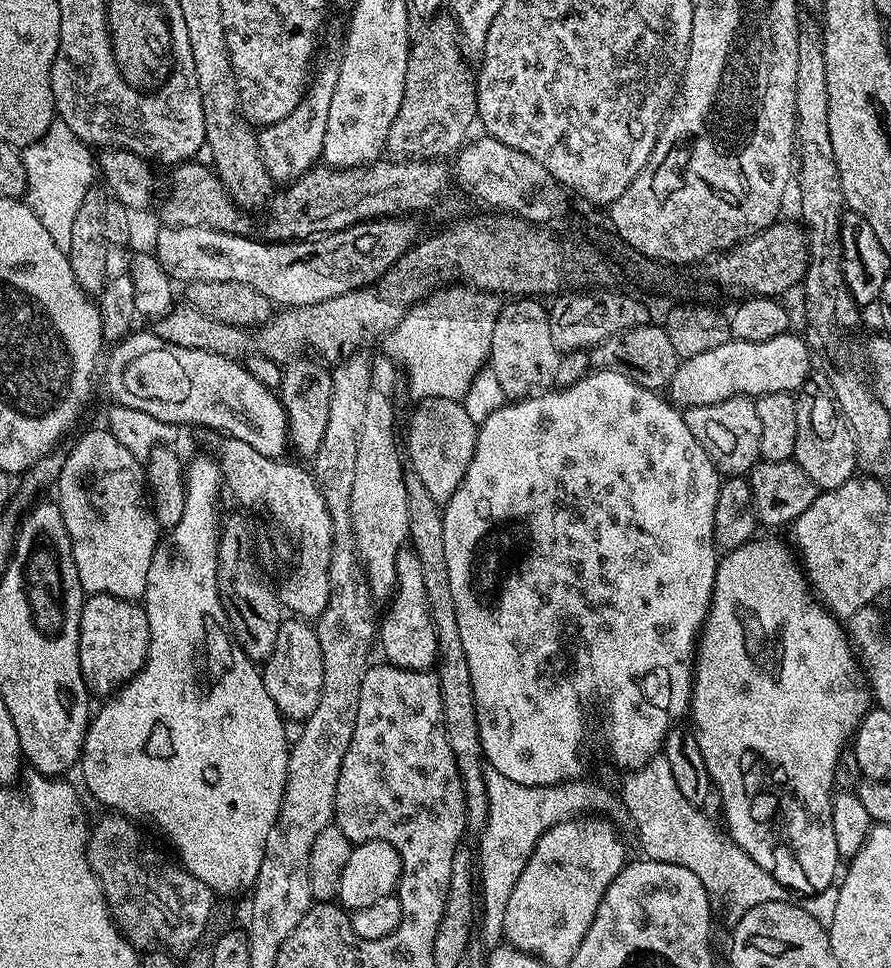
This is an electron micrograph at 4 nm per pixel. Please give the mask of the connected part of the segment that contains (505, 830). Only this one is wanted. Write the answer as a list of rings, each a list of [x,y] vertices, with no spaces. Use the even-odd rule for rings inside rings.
[[[491,766],[484,768],[488,812],[487,822],[480,831],[480,852],[477,850],[476,860],[480,885],[480,927],[488,946],[501,943],[511,891],[521,877],[538,838],[546,829],[584,813],[608,817],[615,825],[625,828],[631,825],[629,810],[617,791],[584,779],[567,780],[554,786],[525,786],[511,781]],[[586,810],[590,812],[584,812]]]

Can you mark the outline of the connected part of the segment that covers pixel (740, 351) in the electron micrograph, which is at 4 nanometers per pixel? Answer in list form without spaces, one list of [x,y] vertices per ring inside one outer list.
[[[791,331],[783,332],[780,336],[766,338],[766,342],[733,338],[715,350],[705,350],[703,354],[694,354],[694,358],[681,359],[674,370],[674,378],[670,378],[668,383],[667,399],[683,410],[710,406],[735,396],[759,398],[779,392],[799,393],[809,383],[808,371],[812,368],[814,356],[803,335],[792,335]]]

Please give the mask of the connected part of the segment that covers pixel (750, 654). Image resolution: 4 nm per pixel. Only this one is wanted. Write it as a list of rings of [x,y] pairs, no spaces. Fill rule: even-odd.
[[[760,539],[749,540],[738,550],[727,553],[716,565],[710,610],[704,620],[704,627],[700,629],[700,639],[696,646],[696,663],[692,673],[690,727],[696,734],[702,758],[706,758],[706,770],[718,796],[720,792],[724,820],[728,823],[727,835],[732,843],[739,846],[746,854],[750,854],[750,858],[761,864],[778,883],[786,886],[789,893],[811,894],[833,887],[837,879],[836,867],[839,864],[841,867],[842,864],[842,858],[838,854],[838,842],[834,842],[832,821],[835,768],[839,766],[840,756],[855,737],[860,719],[870,710],[870,692],[866,687],[865,673],[858,663],[857,653],[850,643],[845,625],[810,591],[803,567],[798,563],[797,553],[789,545],[788,549],[780,540]]]

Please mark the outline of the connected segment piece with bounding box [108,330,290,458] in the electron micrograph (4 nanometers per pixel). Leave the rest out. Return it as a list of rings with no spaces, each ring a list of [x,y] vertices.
[[[152,330],[133,331],[113,348],[116,349],[108,356],[108,392],[115,403],[142,410],[167,424],[204,424],[200,426],[214,432],[223,432],[227,437],[242,438],[242,442],[254,446],[258,454],[280,458],[285,455],[284,451],[289,451],[288,415],[279,395],[267,388],[261,380],[254,378],[254,374],[250,374],[243,363],[237,362],[233,357],[174,346],[158,338]]]

